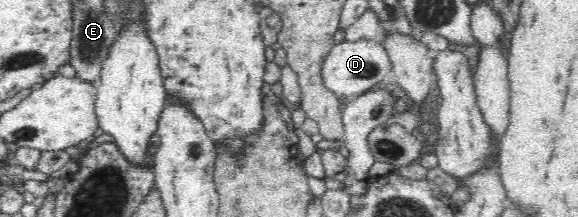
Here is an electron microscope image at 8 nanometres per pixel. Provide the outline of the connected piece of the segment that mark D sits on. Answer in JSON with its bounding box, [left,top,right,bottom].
[321,38,392,98]

